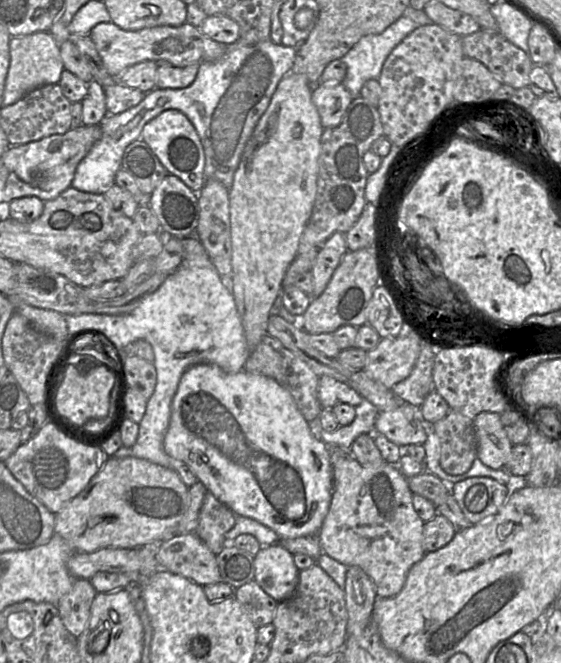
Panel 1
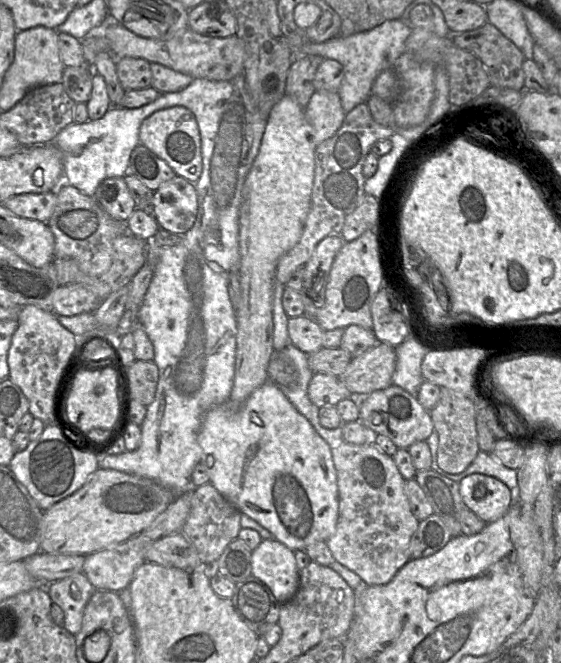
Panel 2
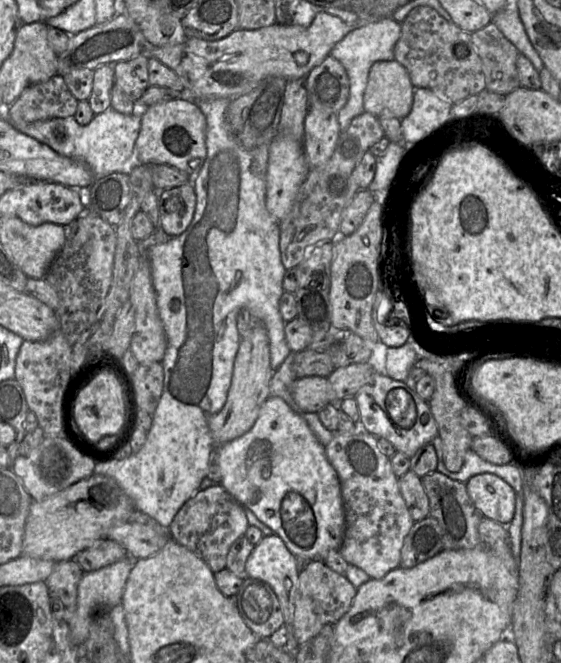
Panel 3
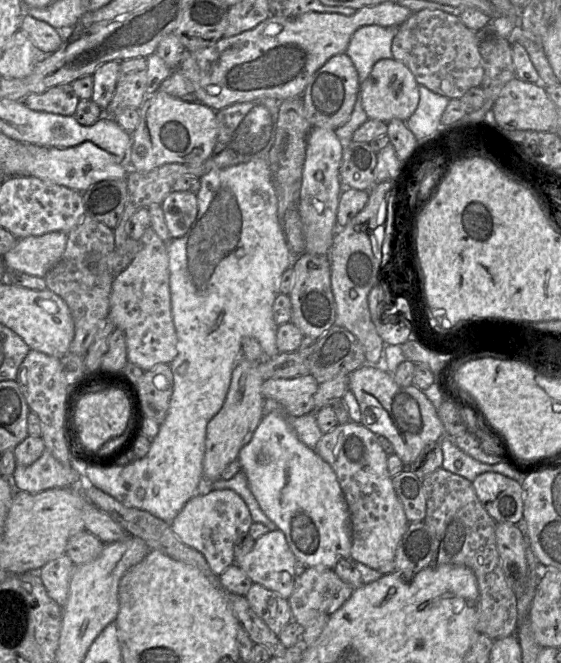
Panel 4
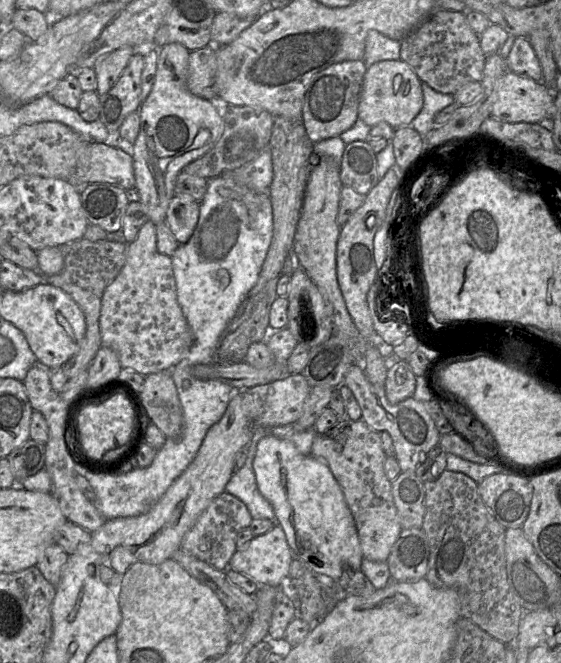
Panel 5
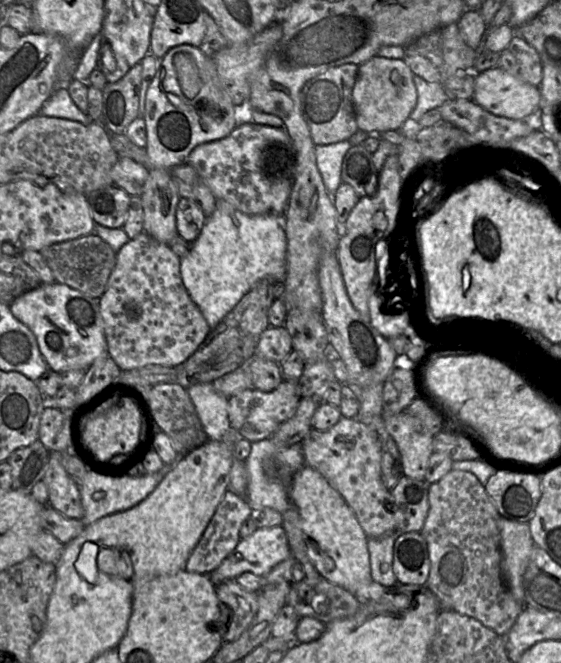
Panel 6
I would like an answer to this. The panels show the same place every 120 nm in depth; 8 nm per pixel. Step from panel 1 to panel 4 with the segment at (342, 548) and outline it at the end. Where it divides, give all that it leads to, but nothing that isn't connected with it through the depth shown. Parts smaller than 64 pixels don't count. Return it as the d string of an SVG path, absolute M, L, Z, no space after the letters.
M349 421L337 424L319 439L316 453L335 472L348 504L351 528L351 554L355 562L363 563L382 574L395 571L397 546L409 521L388 472L388 455L378 442L378 436L361 423Z

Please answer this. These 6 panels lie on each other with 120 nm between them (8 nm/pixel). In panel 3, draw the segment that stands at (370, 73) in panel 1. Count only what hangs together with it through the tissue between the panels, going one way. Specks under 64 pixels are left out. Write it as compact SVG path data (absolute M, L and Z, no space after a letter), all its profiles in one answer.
M383 17L352 30L330 51L329 56L332 56L344 66L349 79L348 100L337 113L340 133L349 126L354 117L365 111L363 97L368 82L369 71L377 61L391 61L395 59L394 46L400 35L401 24L392 17Z

